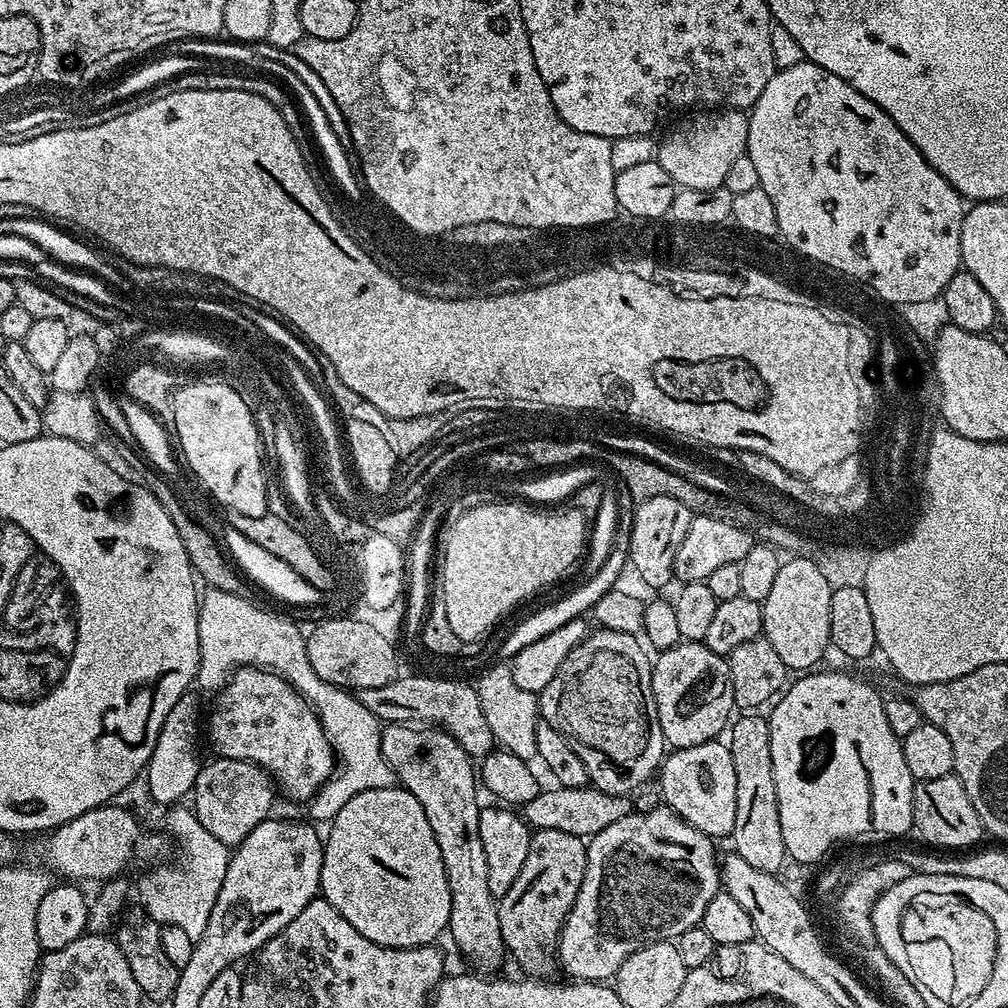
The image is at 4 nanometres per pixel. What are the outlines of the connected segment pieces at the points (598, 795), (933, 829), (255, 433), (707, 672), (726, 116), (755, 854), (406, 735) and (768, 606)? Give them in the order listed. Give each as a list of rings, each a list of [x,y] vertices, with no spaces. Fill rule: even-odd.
[[[585,786],[583,788],[545,787],[537,796],[530,798],[522,806],[524,823],[529,829],[545,828],[546,830],[563,830],[566,834],[574,834],[591,838],[606,830],[606,826],[618,822],[618,818],[633,811],[634,804],[628,796],[606,794],[602,790]]]
[[[954,774],[922,780],[913,787],[912,826],[915,835],[920,835],[928,844],[937,844],[940,848],[936,848],[940,850],[968,850],[972,848],[971,844],[979,842],[980,836],[985,835],[978,810],[974,810],[974,802],[970,802],[970,794],[966,794],[966,786],[962,786]]]
[[[196,378],[192,381],[193,384],[186,384],[186,382],[181,383],[179,388],[175,390],[175,392],[171,396],[172,402],[172,417],[170,419],[170,424],[176,427],[176,436],[180,439],[180,448],[184,451],[184,458],[182,457],[183,463],[188,463],[190,467],[192,467],[192,472],[197,476],[198,479],[204,483],[202,486],[203,491],[207,493],[209,497],[217,505],[221,504],[221,509],[227,511],[237,511],[238,514],[250,514],[252,516],[256,516],[259,512],[263,512],[264,507],[267,506],[267,502],[265,501],[265,495],[268,493],[268,486],[266,483],[266,475],[264,476],[264,460],[260,457],[260,443],[262,443],[262,437],[260,435],[259,429],[256,427],[255,418],[251,414],[251,410],[249,410],[246,406],[246,403],[242,402],[242,398],[238,396],[238,394],[230,388],[230,386],[221,383],[219,379],[214,378],[214,380],[204,380],[205,378]]]
[[[681,642],[659,653],[652,665],[650,687],[654,690],[654,702],[658,706],[658,722],[662,726],[662,734],[673,749],[715,741],[719,737],[716,735],[720,731],[723,733],[733,719],[730,666],[725,657],[714,654],[714,650],[707,648],[703,642]]]
[[[721,107],[719,110],[704,110],[701,116],[693,118],[689,124],[672,132],[658,144],[658,159],[662,170],[680,188],[710,190],[724,183],[730,166],[748,150],[747,111],[739,108]]]
[[[737,715],[731,721],[727,736],[730,758],[734,758],[734,778],[738,778],[734,830],[730,837],[731,851],[741,856],[749,866],[754,866],[754,870],[779,873],[788,851],[786,842],[782,842],[782,822],[778,819],[778,790],[774,790],[774,762],[770,762],[767,715]]]
[[[388,724],[381,731],[382,754],[396,775],[399,787],[406,789],[418,802],[422,802],[422,811],[426,814],[426,822],[430,822],[430,830],[434,830],[434,842],[438,842],[438,850],[442,850],[442,866],[446,866],[446,882],[450,886],[450,918],[446,929],[452,935],[456,948],[473,964],[473,969],[481,973],[491,973],[491,968],[499,966],[506,960],[506,949],[502,930],[498,926],[498,900],[490,894],[490,886],[486,882],[486,850],[482,850],[482,834],[478,834],[478,818],[482,801],[476,797],[478,792],[478,772],[474,767],[473,757],[458,746],[456,739],[436,726],[409,726],[407,724]]]
[[[800,554],[795,558],[788,558],[783,561],[778,570],[776,581],[770,594],[762,601],[764,610],[764,630],[763,636],[774,646],[778,658],[782,658],[784,665],[789,670],[804,668],[800,670],[812,670],[824,656],[824,651],[829,651],[832,635],[830,634],[830,598],[832,597],[832,587],[826,582],[825,575],[819,570],[815,559],[808,558],[807,555]]]

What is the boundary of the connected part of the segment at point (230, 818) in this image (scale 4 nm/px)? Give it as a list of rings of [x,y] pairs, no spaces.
[[[212,758],[205,763],[190,793],[190,804],[198,822],[218,838],[218,842],[237,846],[259,823],[269,818],[272,811],[274,781],[264,769],[245,760]]]

